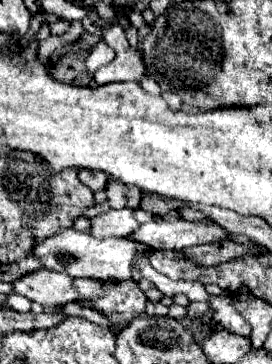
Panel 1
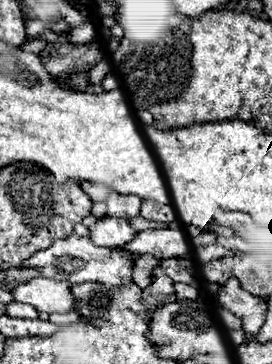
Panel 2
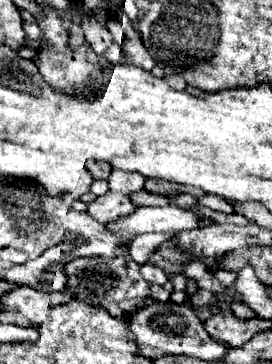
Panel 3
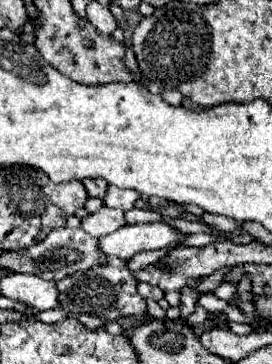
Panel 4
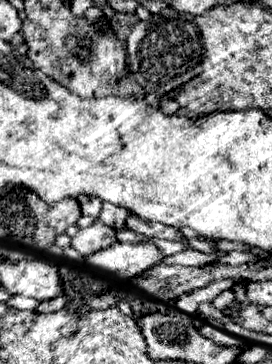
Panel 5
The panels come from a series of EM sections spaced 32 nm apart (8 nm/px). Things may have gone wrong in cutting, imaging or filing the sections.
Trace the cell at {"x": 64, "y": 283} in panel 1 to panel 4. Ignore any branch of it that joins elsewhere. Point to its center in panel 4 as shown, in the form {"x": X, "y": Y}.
{"x": 43, "y": 295}

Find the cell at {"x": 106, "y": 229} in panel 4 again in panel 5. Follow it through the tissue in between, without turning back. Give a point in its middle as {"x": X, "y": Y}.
{"x": 96, "y": 238}

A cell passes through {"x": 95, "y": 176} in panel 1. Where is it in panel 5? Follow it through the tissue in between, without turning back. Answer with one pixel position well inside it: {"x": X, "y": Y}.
{"x": 92, "y": 205}

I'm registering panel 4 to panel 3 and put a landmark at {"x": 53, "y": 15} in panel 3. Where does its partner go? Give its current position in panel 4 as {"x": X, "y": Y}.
{"x": 57, "y": 0}

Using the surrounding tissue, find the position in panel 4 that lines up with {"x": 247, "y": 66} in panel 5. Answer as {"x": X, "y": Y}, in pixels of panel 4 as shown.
{"x": 251, "y": 56}

